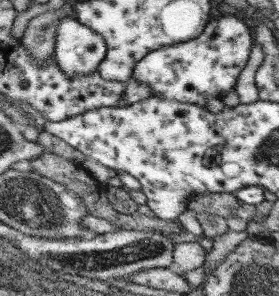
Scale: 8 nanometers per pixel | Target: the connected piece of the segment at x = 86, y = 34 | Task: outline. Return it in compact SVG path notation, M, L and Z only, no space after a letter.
M70 17L59 22L55 44L54 58L69 77L93 74L107 52L105 39L100 34Z

